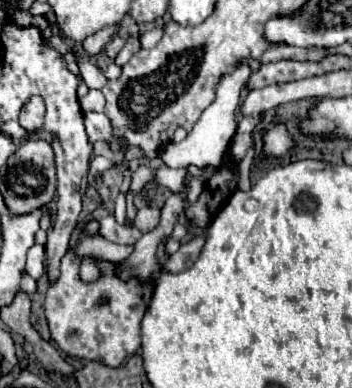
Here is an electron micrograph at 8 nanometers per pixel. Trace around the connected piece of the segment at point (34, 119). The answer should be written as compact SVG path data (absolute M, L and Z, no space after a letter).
M33 96L33 100L29 100L29 104L25 104L25 108L21 110L19 124L27 132L37 132L43 126L43 116L45 116L45 104L39 96Z

